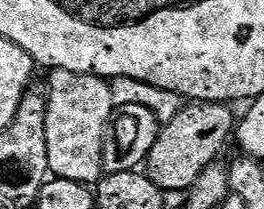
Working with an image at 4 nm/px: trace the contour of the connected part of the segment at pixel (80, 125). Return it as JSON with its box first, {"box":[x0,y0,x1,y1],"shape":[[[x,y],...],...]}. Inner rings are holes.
{"box":[42,79,102,183],"shape":[[[68,79],[65,85],[56,85],[48,93],[48,102],[42,106],[44,114],[45,153],[47,172],[62,181],[92,183],[98,177],[98,158],[102,144],[100,113],[88,102],[79,80]]]}

